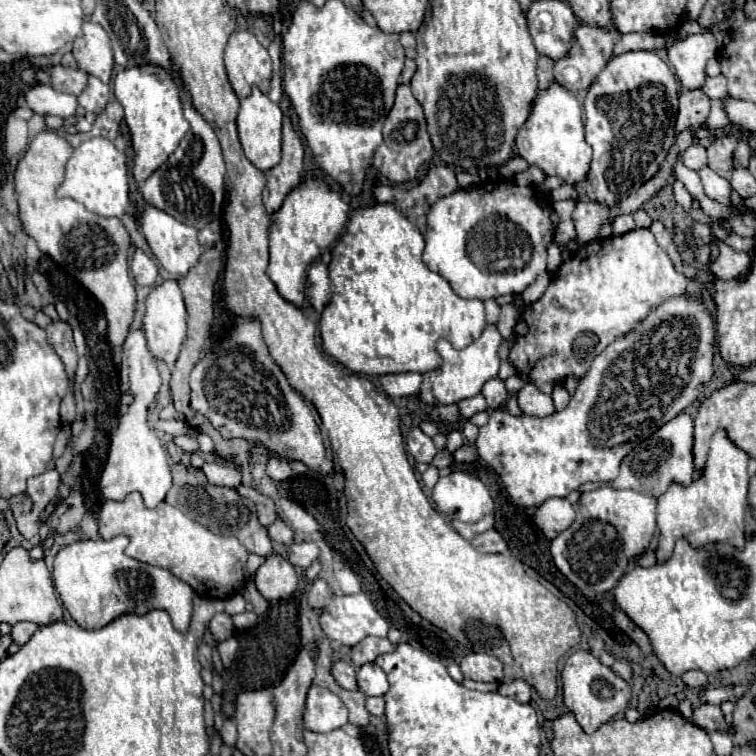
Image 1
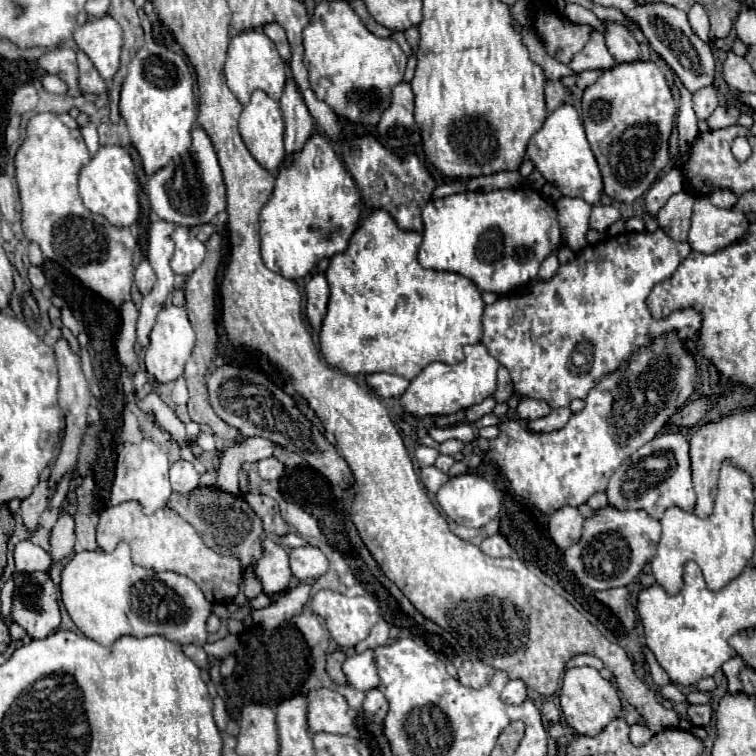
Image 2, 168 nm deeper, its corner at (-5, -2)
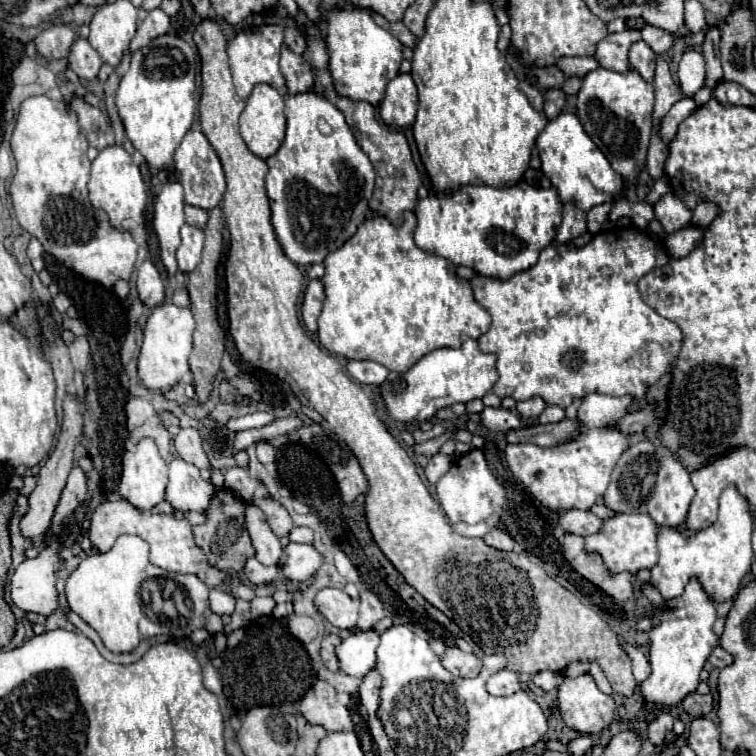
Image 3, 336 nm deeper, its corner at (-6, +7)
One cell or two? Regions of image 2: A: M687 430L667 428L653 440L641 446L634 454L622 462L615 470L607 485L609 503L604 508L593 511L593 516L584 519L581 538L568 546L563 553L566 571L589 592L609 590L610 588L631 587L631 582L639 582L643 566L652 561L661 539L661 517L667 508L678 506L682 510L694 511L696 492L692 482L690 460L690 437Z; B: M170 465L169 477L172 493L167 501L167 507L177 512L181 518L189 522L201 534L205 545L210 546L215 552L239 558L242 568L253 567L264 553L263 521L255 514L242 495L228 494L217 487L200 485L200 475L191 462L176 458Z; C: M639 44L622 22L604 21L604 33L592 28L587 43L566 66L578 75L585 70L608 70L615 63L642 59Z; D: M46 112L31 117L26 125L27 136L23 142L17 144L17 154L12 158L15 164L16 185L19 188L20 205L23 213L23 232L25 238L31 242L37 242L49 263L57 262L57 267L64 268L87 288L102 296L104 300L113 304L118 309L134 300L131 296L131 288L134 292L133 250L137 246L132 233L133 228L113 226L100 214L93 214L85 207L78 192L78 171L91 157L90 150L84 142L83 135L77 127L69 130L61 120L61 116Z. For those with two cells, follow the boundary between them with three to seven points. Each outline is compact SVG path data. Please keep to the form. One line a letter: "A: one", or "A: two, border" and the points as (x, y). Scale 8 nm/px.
A: two, border (608, 504), (610, 503), (621, 509), (644, 509), (659, 521)
B: two, border (200, 485), (186, 496), (177, 491), (172, 491)
C: two, border (604, 33), (606, 49), (616, 62)
D: one

